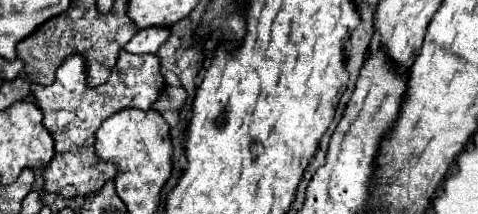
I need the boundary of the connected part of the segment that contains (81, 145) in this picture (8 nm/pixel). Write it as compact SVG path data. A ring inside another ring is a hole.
M120 52L118 62L108 78L108 82L100 86L86 86L84 76L84 60L82 56L68 56L62 66L56 70L56 80L52 86L32 84L30 90L36 98L36 106L44 114L44 126L50 130L54 138L54 156L48 168L44 168L44 192L54 192L64 198L74 198L94 194L104 186L104 182L112 180L116 174L116 166L102 162L94 152L94 134L100 124L118 110L124 108L140 108L148 110L152 102L160 96L164 88L164 78L160 74L160 60L154 54L130 54Z

